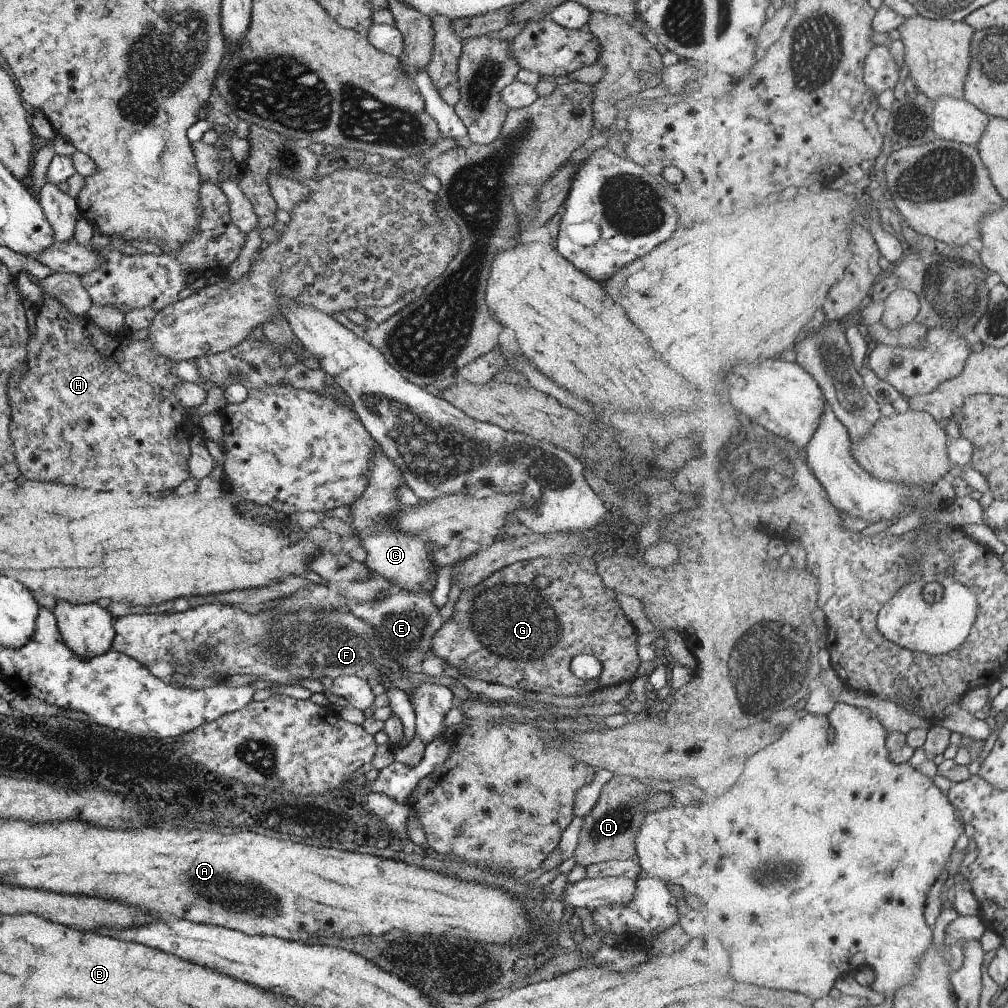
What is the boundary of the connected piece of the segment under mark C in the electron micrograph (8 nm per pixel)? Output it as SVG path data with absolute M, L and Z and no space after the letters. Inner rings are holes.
M374 448L374 455L368 468L368 483L361 496L349 506L348 521L366 552L365 566L386 581L395 585L397 590L408 593L429 593L436 582L434 562L429 560L429 550L423 539L404 535L390 524L388 518L400 511L401 505L393 497L393 488L401 484L400 470L379 450Z

